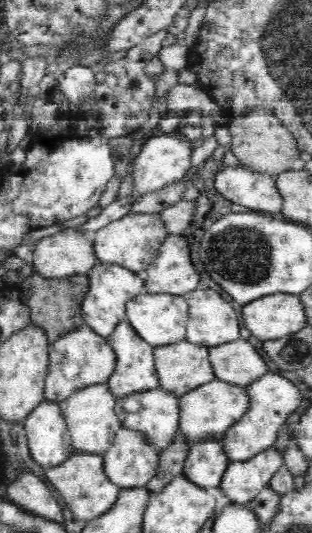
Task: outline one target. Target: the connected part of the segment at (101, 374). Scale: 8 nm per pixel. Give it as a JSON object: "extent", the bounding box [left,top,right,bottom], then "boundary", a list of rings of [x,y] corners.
{"extent":[44,326,115,403],"boundary":[[[78,326],[66,335],[59,336],[51,344],[49,370],[45,379],[44,401],[60,403],[68,399],[76,390],[89,385],[107,383],[115,367],[115,353],[107,338],[101,337],[92,328]]]}

